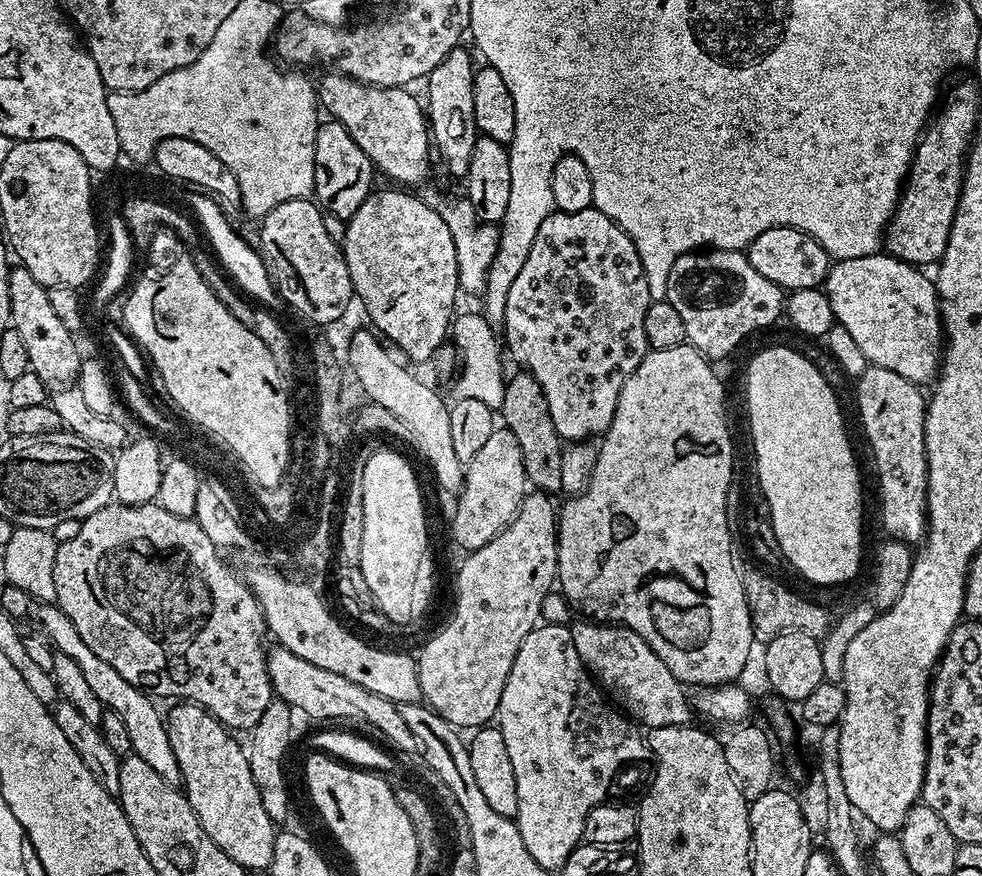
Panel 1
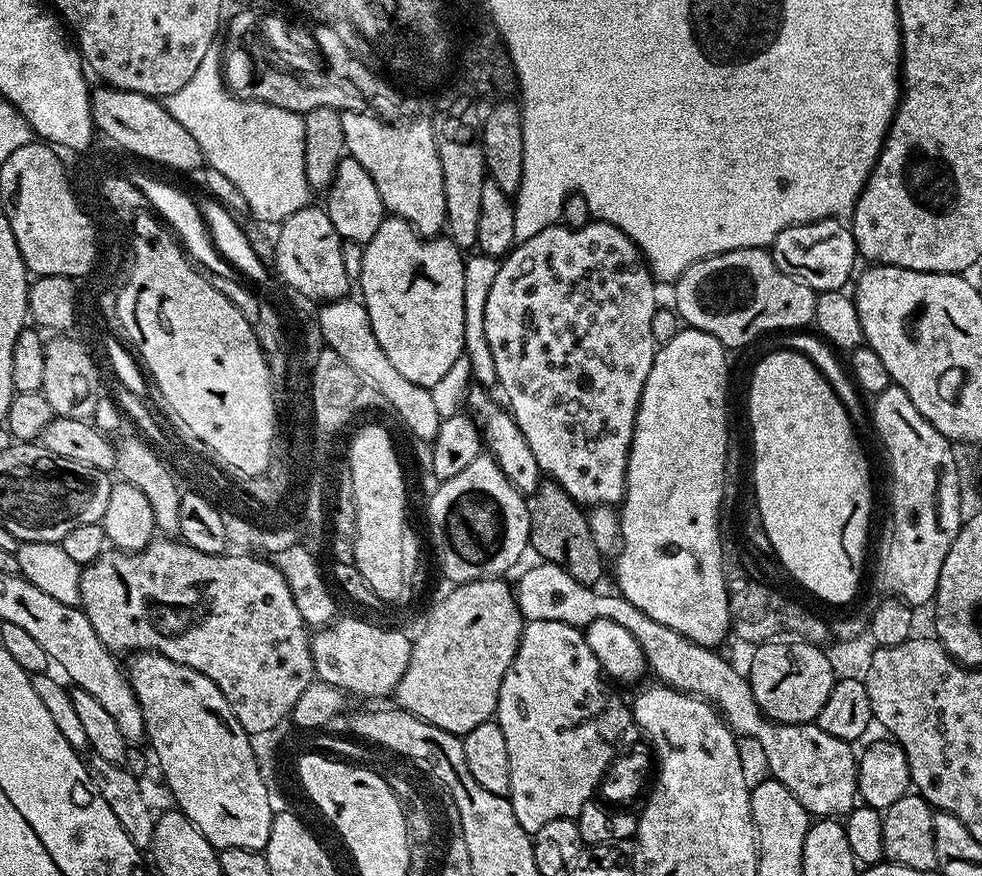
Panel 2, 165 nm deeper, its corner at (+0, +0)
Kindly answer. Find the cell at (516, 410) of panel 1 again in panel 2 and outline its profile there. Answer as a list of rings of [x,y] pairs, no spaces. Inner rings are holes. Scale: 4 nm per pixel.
[[[541,479],[540,485],[527,497],[530,514],[530,548],[537,552],[541,561],[549,564],[563,564],[570,578],[578,578],[578,582],[589,586],[599,585],[604,576],[605,557],[594,546],[594,538],[590,535],[588,513],[577,504],[562,486],[553,480]]]

